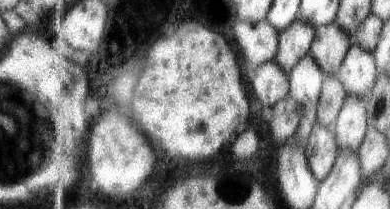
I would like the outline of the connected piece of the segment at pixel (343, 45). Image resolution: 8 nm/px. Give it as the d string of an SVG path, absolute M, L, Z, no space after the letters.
M338 22L319 26L312 46L312 55L327 74L339 76L341 67L356 43Z

